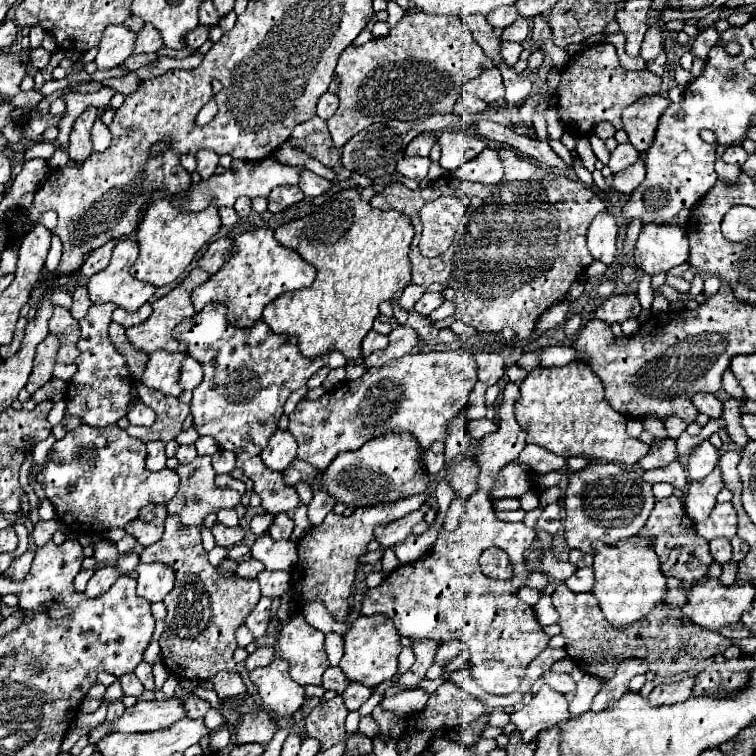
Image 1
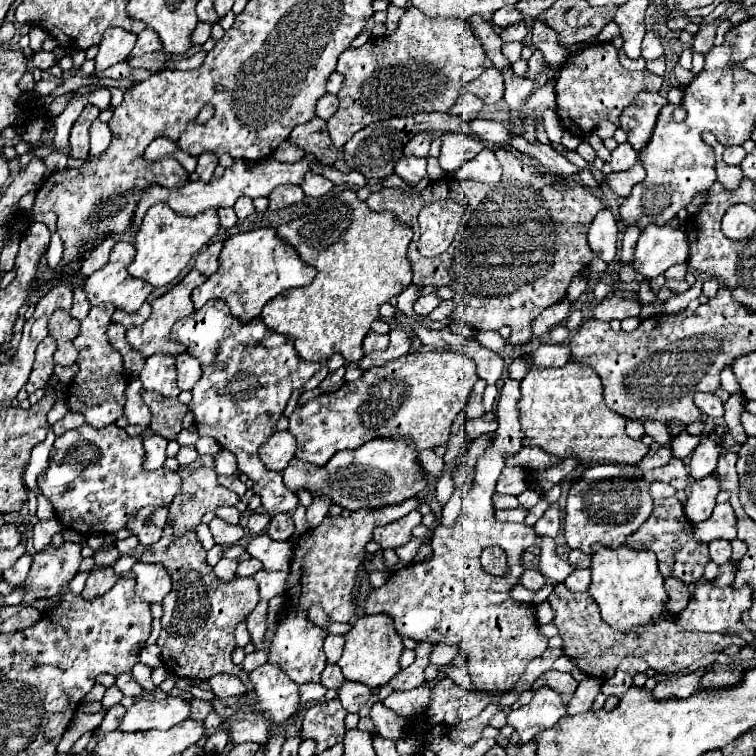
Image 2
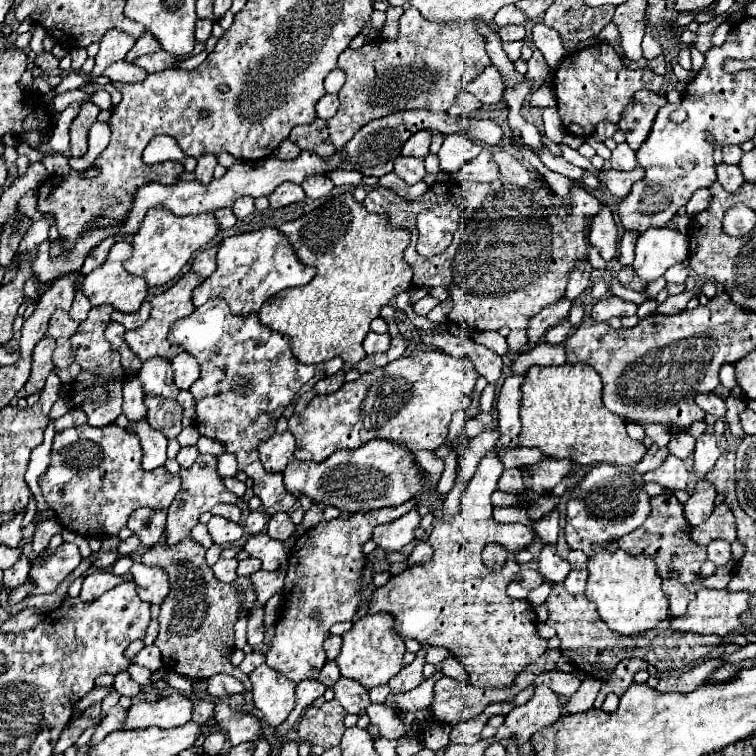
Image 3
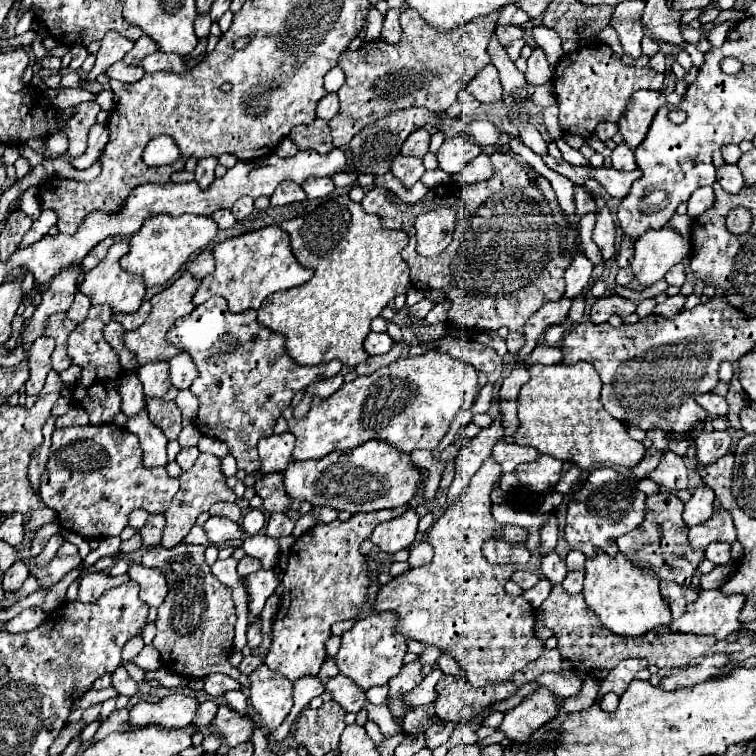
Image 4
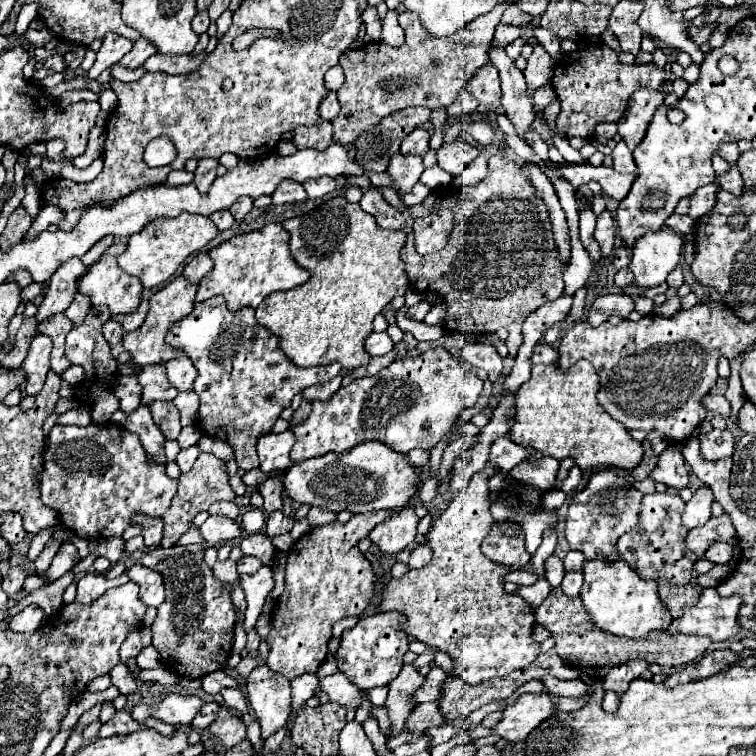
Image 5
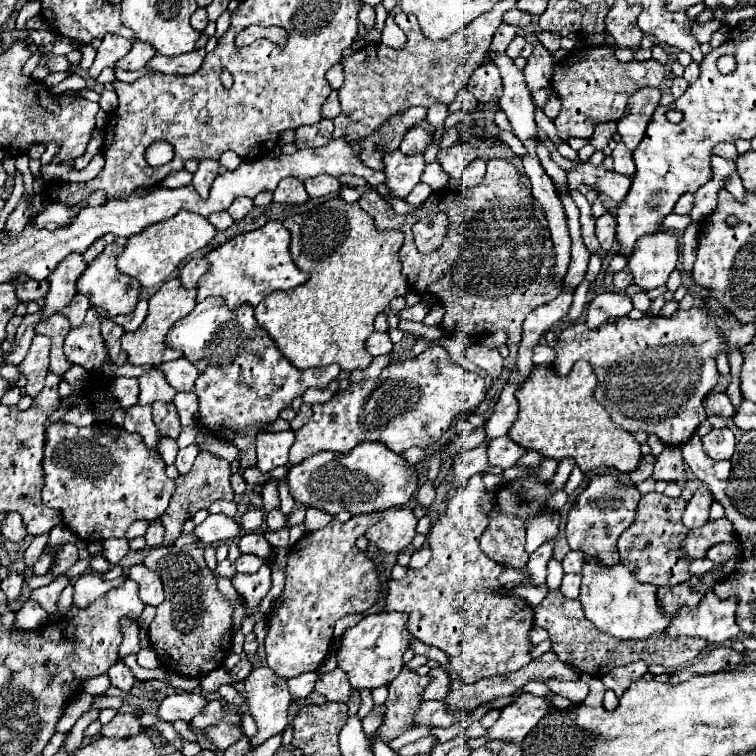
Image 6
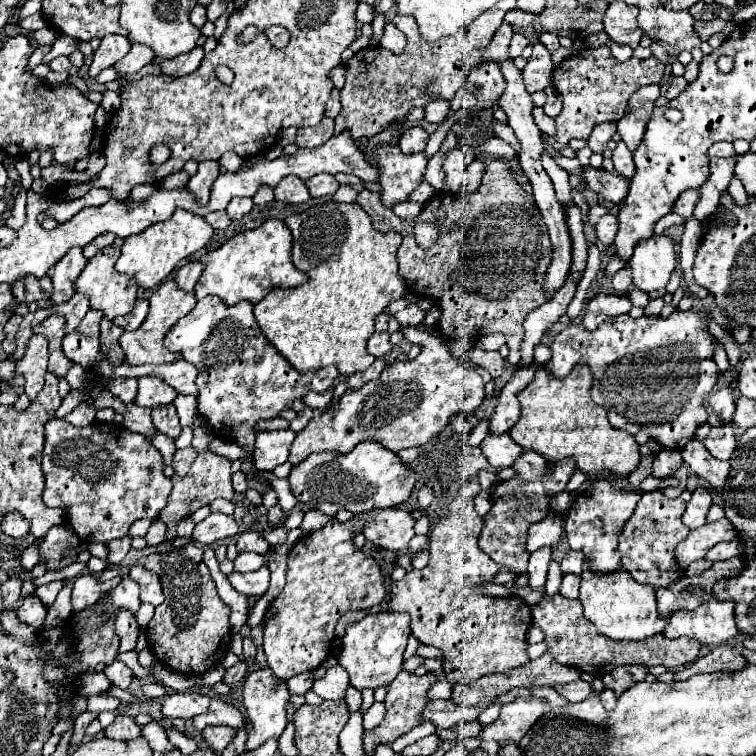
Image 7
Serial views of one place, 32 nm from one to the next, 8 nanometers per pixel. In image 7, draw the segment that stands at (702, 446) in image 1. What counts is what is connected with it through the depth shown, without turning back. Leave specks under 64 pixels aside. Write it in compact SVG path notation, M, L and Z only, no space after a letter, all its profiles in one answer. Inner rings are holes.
M722 424L722 426L712 428L710 434L704 440L704 446L714 458L728 460L730 454L734 452L734 448L736 448L736 436L734 436L732 426L730 424Z

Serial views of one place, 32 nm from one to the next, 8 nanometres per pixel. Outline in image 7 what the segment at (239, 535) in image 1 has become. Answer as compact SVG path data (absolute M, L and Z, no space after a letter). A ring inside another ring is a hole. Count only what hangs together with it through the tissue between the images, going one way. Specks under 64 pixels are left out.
M210 514L206 520L198 522L192 532L192 540L200 546L212 546L216 540L224 540L238 534L238 524L228 514Z

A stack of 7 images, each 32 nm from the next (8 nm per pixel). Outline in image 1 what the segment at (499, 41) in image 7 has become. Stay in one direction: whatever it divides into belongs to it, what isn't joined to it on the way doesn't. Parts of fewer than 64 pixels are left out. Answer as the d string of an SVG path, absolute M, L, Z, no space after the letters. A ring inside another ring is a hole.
M518 18L514 24L510 24L508 28L504 28L502 32L502 40L504 42L524 42L528 36L530 24L526 18Z

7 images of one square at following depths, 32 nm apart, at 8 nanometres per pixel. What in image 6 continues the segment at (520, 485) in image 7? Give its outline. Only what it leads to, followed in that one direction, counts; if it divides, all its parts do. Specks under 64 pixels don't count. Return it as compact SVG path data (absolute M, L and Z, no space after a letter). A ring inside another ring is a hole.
M534 450L526 452L518 462L516 466L518 468L526 468L528 474L524 478L516 478L504 486L500 486L496 490L496 508L498 512L490 512L490 524L488 528L484 530L482 534L482 540L480 540L480 548L482 552L492 558L494 562L506 566L506 568L514 568L518 572L524 572L526 570L526 564L528 564L528 552L524 550L524 540L526 540L526 520L530 518L538 518L546 512L546 500L548 496L552 496L554 492L562 490L572 468L576 466L574 460L560 460L558 468L556 468L556 474L552 476L552 480L548 482L540 482L534 472L540 468L542 464L542 456Z

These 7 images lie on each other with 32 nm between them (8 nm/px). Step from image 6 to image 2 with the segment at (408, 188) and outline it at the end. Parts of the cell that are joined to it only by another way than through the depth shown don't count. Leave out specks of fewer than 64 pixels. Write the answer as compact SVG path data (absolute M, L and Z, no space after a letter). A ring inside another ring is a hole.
M402 156L396 162L396 174L408 184L418 184L426 178L426 158L406 158Z

